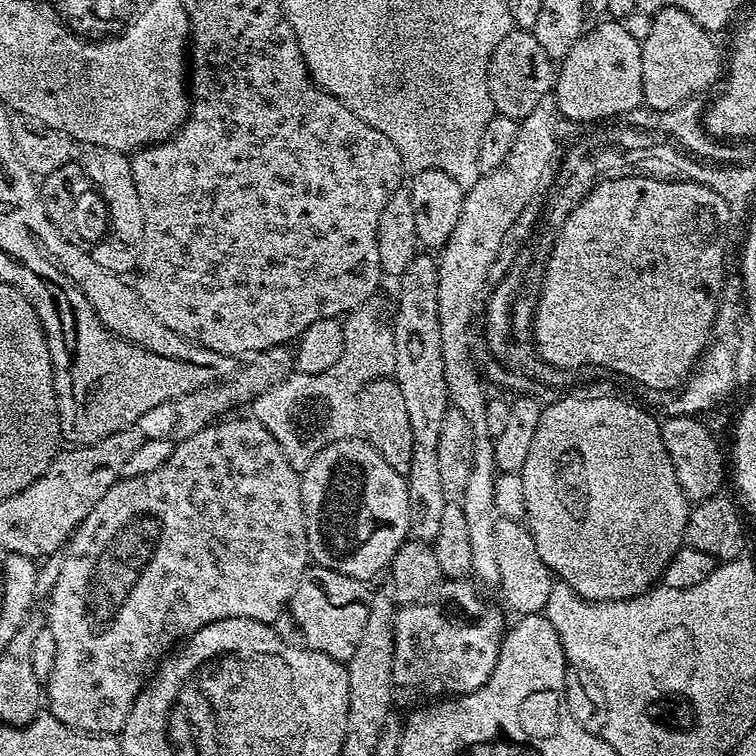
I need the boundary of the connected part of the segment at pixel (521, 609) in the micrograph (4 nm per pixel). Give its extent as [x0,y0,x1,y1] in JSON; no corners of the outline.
[496,519,554,616]

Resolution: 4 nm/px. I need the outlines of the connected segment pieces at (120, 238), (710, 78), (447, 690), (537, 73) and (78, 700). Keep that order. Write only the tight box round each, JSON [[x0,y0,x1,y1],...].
[[78,144,144,273],[642,6,721,111],[391,579,506,706],[488,30,554,121],[46,418,310,736]]

